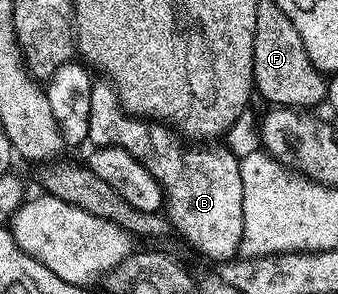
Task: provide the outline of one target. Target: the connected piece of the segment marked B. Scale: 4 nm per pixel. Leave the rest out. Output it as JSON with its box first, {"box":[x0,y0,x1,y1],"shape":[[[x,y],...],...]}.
{"box":[87,82,243,261],"shape":[[[92,82],[89,97],[89,133],[87,143],[92,148],[120,147],[125,149],[163,187],[165,214],[170,226],[179,230],[179,235],[191,247],[196,247],[207,259],[231,261],[239,255],[239,241],[243,232],[243,194],[241,193],[240,156],[234,155],[227,147],[209,147],[213,145],[191,145],[183,147],[184,140],[174,127],[162,122],[130,115],[119,103],[119,94],[110,82]]]}

